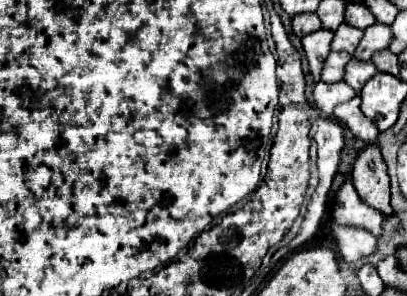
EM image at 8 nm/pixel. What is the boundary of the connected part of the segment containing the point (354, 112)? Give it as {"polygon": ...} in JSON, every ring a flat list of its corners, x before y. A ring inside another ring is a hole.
{"polygon":[[355,96,355,98,351,98,351,100,347,100,347,102,339,104,339,106,335,106,333,116,335,116,341,124,345,124,359,140,363,140,363,142,375,142,377,136,379,136,379,130,377,130,377,126,361,112,359,104,361,104,361,98]]}

